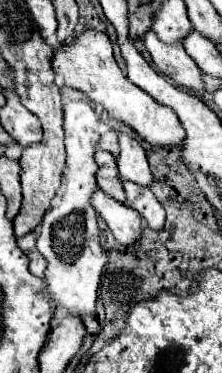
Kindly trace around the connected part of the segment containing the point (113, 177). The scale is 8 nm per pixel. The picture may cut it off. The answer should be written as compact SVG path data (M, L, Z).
M100 151L96 153L96 163L98 163L98 185L104 193L108 193L110 197L114 197L116 201L124 203L126 195L124 195L124 187L118 175L118 167L116 167L116 157L110 155L108 151Z

